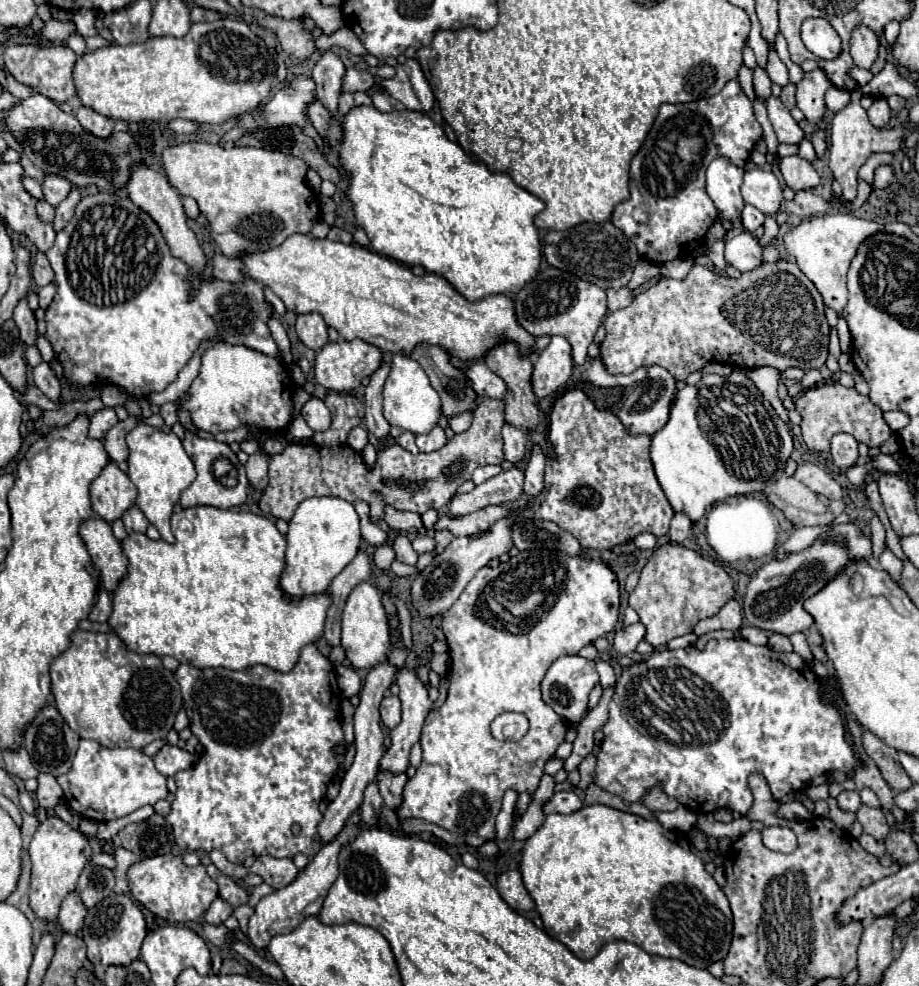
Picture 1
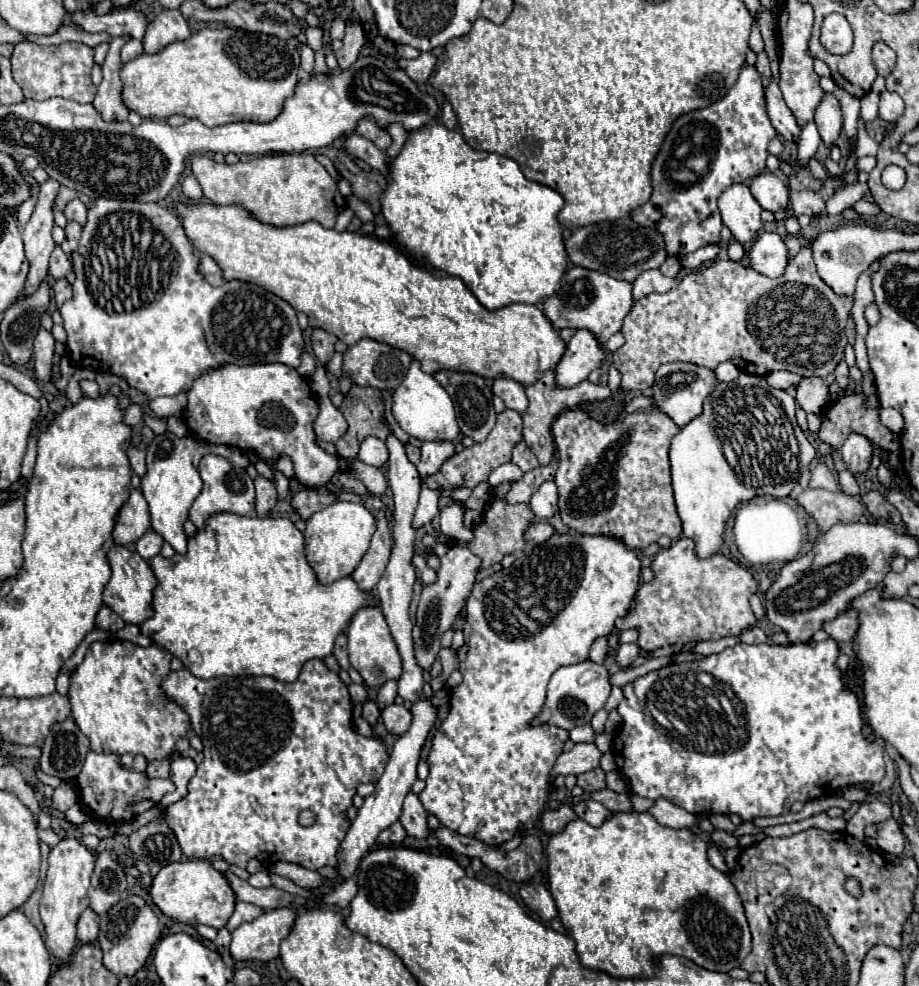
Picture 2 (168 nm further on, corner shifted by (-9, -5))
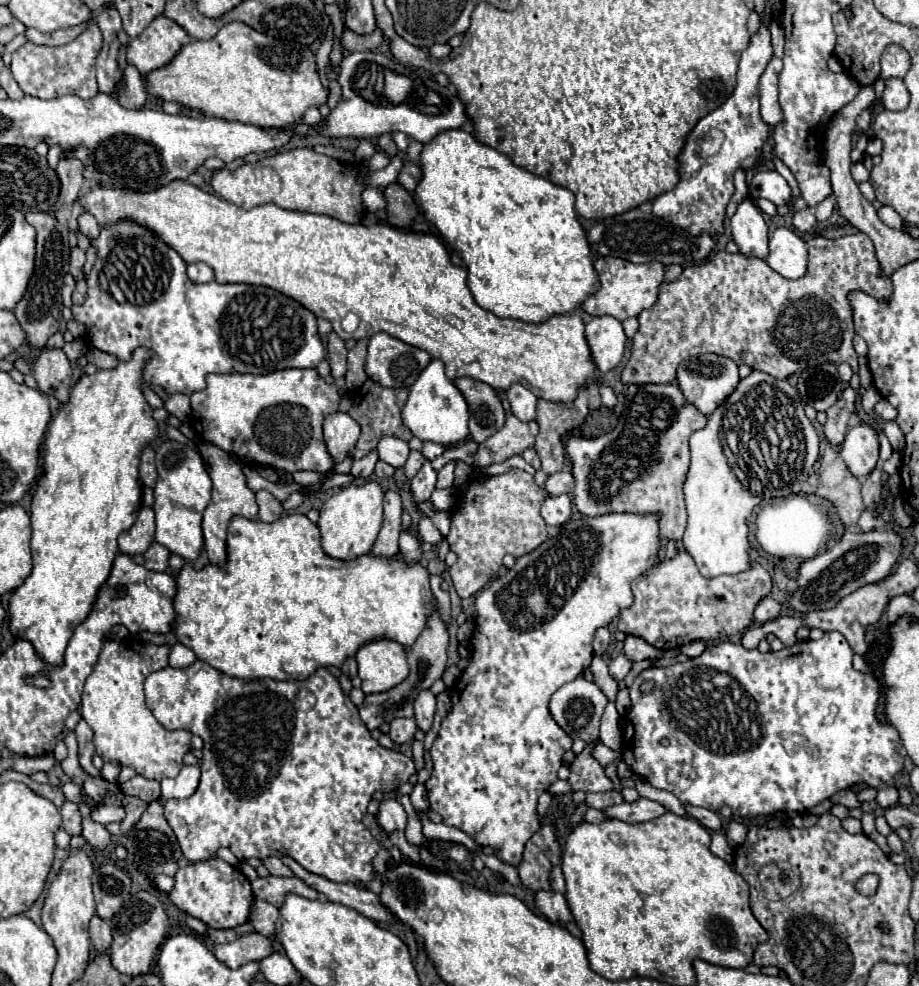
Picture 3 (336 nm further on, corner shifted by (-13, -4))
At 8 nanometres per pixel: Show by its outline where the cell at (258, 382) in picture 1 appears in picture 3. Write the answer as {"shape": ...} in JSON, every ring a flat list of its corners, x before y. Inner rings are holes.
{"shape":[[314,368,280,370,266,376,208,374,208,386,190,396,194,430,210,444,236,454,246,464,264,464,294,474,298,470,328,472,334,460,322,438,322,422,338,410,340,394]]}

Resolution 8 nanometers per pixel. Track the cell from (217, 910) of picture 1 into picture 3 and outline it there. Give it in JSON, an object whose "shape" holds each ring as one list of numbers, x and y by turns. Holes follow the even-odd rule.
{"shape":[[256,900,252,906,252,914,250,914,250,922,254,926,254,930,266,938,276,938,276,924,278,924,278,908,264,902,264,900]]}

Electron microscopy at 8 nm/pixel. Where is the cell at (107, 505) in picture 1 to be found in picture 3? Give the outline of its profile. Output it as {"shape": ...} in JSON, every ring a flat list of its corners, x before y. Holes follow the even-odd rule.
{"shape":[[142,506,138,512,138,520,126,532,126,536,118,538,118,548,122,554,136,556,144,554,154,540,154,512,148,506]]}

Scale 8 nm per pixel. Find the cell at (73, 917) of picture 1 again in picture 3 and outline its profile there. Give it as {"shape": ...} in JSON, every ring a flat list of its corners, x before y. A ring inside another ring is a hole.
{"shape":[[94,916,90,922,90,940,98,952,106,952,112,944,112,928,100,916]]}

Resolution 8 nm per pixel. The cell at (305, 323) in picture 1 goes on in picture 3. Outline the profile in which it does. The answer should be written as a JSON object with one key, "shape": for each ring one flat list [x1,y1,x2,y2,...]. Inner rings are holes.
{"shape":[[330,332,330,336,328,336,328,360,332,366,334,378,340,378,346,374,346,354,348,354,348,350,344,346,344,340,336,332]]}

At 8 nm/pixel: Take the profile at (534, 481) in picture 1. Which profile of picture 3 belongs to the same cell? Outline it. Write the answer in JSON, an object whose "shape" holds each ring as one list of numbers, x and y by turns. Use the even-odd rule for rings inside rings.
{"shape":[[568,494,546,498,542,504,542,518,546,526,562,526,572,516,572,502]]}

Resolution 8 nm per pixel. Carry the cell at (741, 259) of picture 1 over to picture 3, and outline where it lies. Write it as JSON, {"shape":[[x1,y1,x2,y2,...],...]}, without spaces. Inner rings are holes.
{"shape":[[776,228,770,236,768,266,784,278,800,278,808,270,808,244,788,228]]}

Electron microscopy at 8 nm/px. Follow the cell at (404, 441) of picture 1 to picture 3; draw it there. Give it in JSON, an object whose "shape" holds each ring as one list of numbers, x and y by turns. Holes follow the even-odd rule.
{"shape":[[412,450,410,456,408,456,408,460,406,460,406,464,404,464,404,472,406,472,406,476,408,476,408,478,416,476,416,472,424,466,424,462,426,462,426,458,422,456,422,452]]}

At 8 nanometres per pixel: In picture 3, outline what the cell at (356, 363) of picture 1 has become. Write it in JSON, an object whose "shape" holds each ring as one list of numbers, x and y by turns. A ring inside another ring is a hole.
{"shape":[[386,332,370,338,366,374,386,388,412,386,416,376,430,364,430,354]]}

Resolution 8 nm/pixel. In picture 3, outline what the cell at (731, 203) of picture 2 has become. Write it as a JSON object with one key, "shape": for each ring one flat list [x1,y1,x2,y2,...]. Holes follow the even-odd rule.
{"shape":[[746,198,738,204,736,214,730,220,732,238,740,248,740,254,748,258,766,260,768,256,768,226,762,218,754,198]]}

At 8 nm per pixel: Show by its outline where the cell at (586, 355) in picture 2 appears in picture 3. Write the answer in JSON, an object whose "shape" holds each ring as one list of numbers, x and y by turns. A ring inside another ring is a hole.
{"shape":[[596,316,586,324,586,338,600,374,616,368,626,352,626,334,622,322,612,316]]}

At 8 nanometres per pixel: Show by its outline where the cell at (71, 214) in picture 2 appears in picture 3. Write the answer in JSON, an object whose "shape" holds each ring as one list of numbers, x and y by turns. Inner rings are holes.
{"shape":[[82,212,82,216,78,218,78,226,80,226,80,232,84,236,88,236,90,240,94,240,100,234,100,226,90,212]]}

